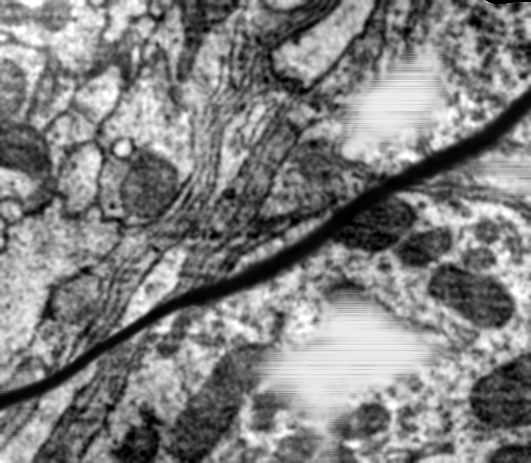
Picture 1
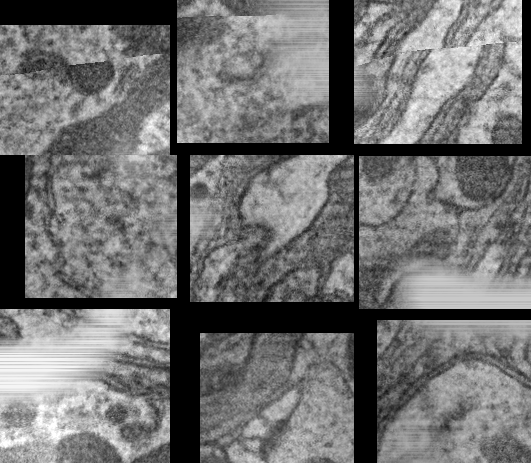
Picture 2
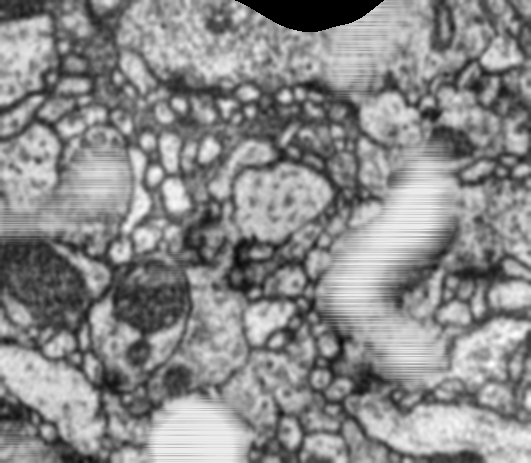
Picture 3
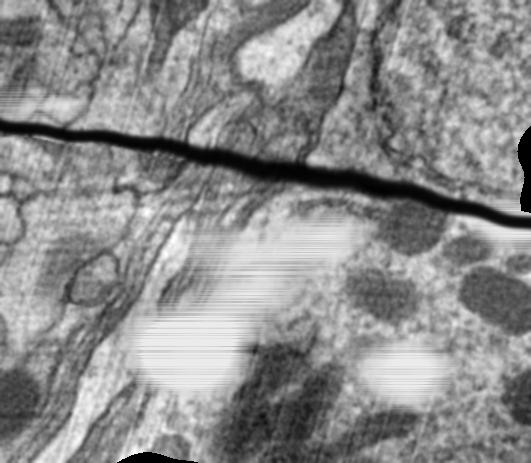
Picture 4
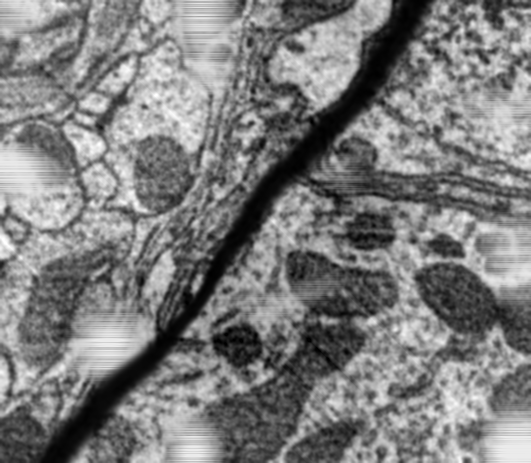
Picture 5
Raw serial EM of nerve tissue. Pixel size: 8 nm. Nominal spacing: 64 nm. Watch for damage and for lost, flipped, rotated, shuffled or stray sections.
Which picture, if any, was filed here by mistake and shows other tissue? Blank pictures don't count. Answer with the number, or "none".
3

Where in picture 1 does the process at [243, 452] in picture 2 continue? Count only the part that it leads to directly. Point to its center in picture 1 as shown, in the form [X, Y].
[78, 182]

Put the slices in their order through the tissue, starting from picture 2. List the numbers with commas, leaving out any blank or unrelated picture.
2, 5, 4, 1

